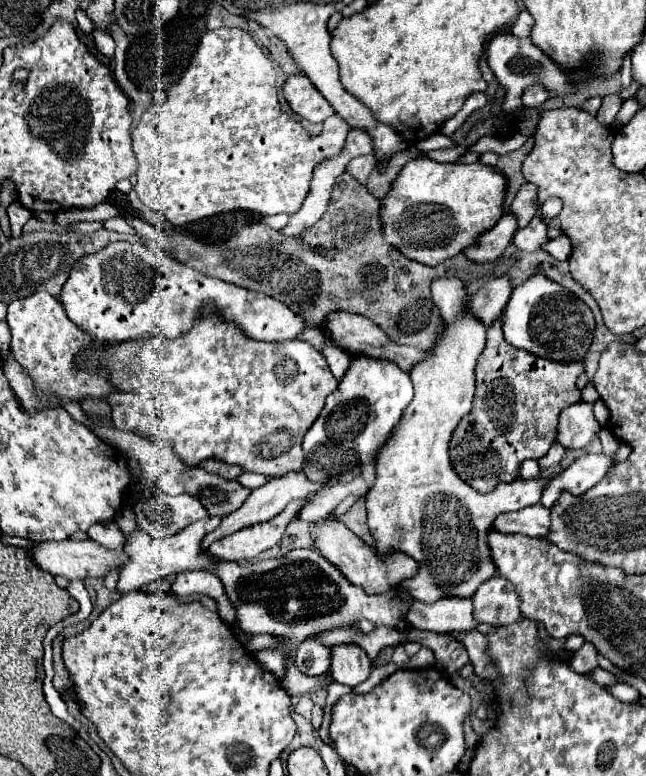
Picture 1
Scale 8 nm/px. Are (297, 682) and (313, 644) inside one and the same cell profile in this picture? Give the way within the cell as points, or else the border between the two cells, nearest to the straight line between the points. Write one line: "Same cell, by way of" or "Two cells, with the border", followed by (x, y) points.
Two cells, with the border (292, 662), (296, 665), (296, 670), (298, 672), (304, 673), (308, 676), (317, 677), (326, 673)

